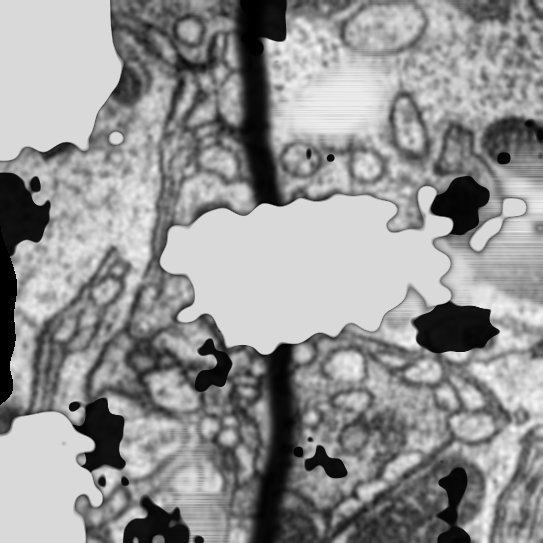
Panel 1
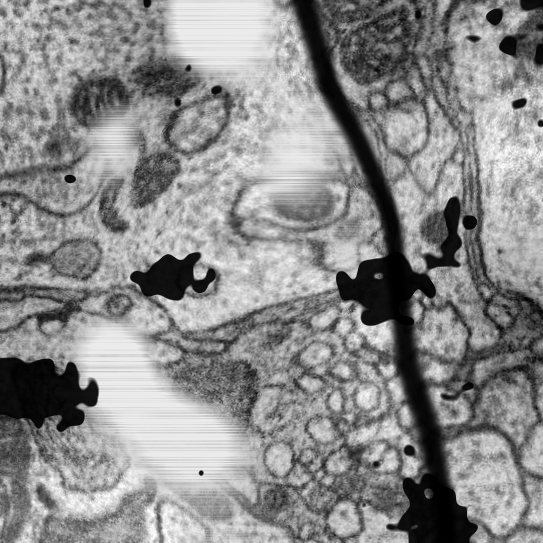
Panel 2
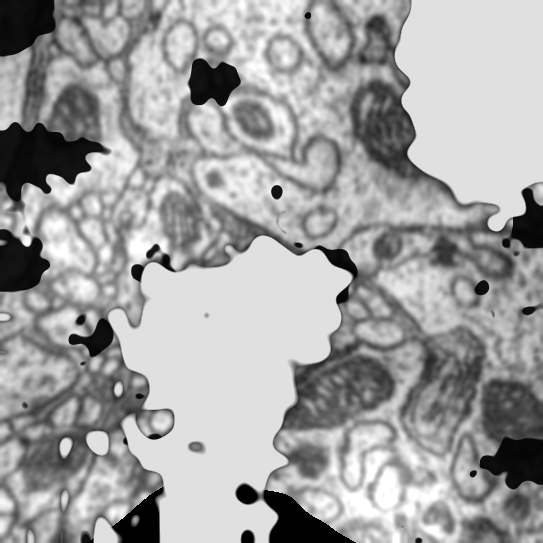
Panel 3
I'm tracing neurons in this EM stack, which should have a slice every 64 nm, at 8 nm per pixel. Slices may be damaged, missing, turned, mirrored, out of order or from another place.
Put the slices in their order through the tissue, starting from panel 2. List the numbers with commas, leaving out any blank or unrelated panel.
2, 3, 1

